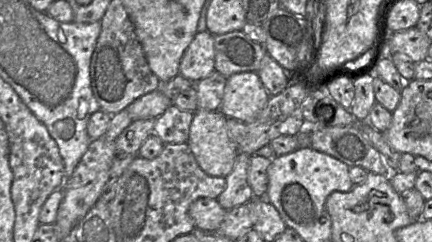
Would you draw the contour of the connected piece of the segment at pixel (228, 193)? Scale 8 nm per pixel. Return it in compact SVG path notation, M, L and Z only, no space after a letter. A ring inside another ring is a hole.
M239 153L233 170L225 178L226 189L217 198L221 207L227 211L241 206L254 198L248 183L251 156Z

